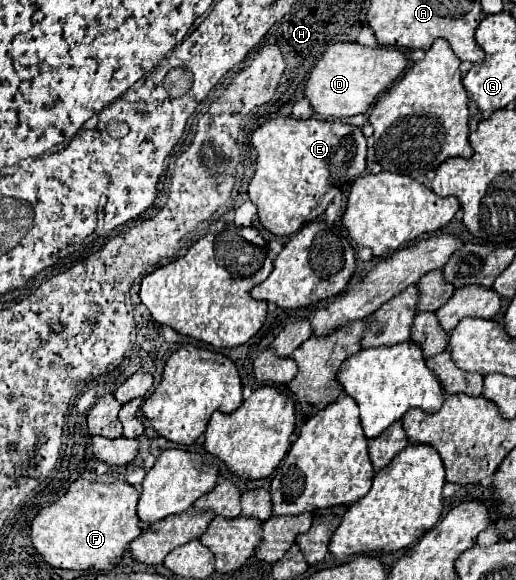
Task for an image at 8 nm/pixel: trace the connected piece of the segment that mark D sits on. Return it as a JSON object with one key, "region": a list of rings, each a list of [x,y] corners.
{"region":[[[334,43],[322,55],[306,81],[306,99],[314,113],[324,119],[346,119],[366,113],[372,103],[386,93],[404,71],[408,59],[394,47],[362,47],[358,43]]]}

